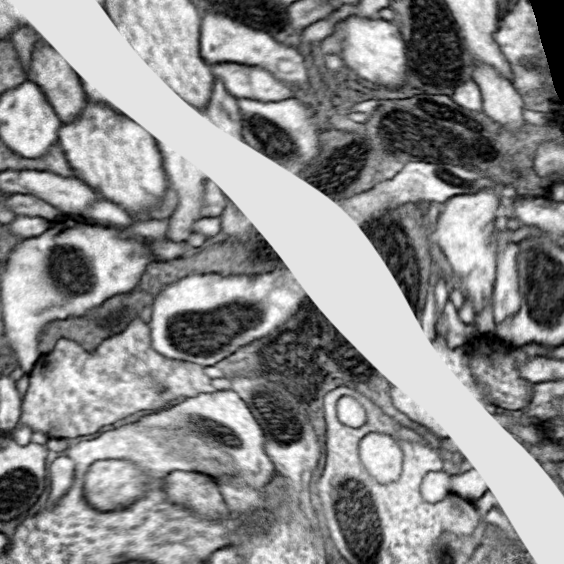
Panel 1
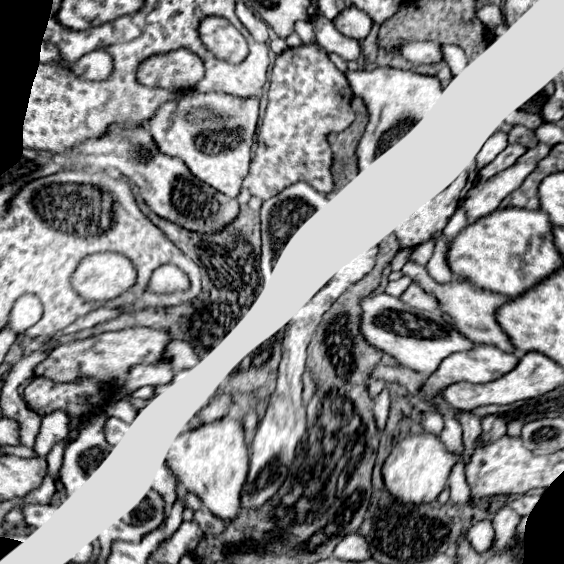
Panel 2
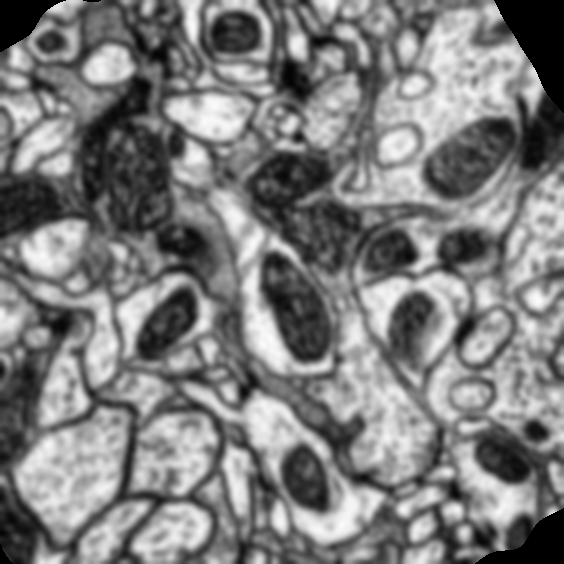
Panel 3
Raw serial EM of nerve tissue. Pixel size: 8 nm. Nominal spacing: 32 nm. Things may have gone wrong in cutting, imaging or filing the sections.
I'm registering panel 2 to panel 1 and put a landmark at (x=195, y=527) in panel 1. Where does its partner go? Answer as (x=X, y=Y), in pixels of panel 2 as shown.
(x=145, y=52)

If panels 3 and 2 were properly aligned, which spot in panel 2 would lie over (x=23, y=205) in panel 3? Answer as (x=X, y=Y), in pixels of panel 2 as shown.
(x=402, y=534)

